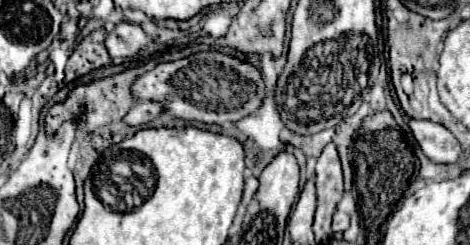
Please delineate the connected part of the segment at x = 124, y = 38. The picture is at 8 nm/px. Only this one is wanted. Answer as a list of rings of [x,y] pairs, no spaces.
[[[118,23],[106,37],[106,49],[112,57],[134,57],[148,43],[148,35],[136,23]]]

